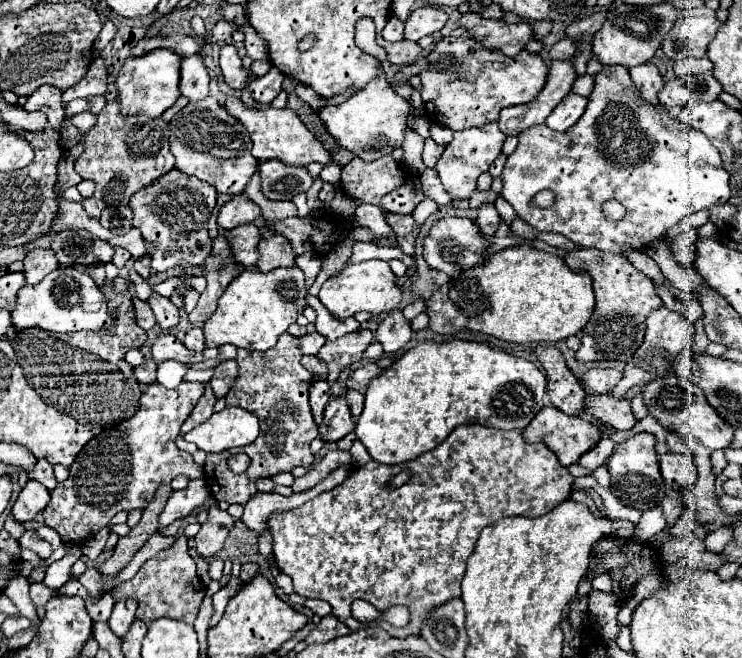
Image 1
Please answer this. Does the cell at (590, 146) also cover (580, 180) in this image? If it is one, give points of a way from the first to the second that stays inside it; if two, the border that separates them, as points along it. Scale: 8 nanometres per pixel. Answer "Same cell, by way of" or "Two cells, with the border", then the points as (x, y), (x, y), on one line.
Same cell, by way of (593, 167)

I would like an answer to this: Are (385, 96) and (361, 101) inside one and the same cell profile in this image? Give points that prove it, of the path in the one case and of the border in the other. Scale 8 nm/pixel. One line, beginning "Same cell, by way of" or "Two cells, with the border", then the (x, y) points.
Same cell, by way of (373, 104)

